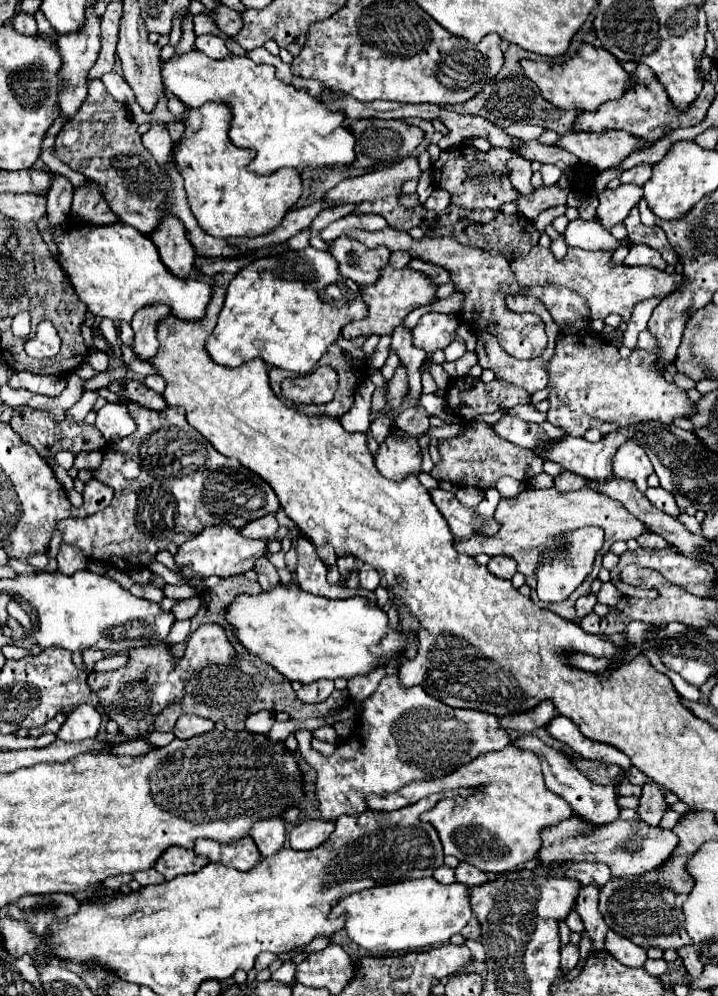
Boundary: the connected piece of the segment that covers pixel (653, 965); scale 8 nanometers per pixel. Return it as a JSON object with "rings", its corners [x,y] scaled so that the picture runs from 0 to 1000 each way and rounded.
{"rings":[[[901,963],[898,973],[907,975],[912,981],[918,981],[918,979],[923,979],[929,975],[929,965],[926,963]]]}

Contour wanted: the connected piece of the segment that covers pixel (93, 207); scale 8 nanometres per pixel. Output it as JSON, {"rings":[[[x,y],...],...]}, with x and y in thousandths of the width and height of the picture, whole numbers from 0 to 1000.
{"rings":[[[121,182],[113,188],[104,188],[99,218],[135,228],[163,224],[163,216],[155,212],[149,200],[138,192],[138,186],[132,186],[130,182]]]}

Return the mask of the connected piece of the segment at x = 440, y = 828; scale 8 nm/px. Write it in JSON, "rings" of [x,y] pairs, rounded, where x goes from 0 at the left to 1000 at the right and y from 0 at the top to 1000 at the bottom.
{"rings":[[[706,748],[698,754],[670,756],[670,760],[662,760],[653,768],[645,768],[618,780],[575,784],[545,798],[517,796],[511,800],[511,812],[550,814],[625,791],[656,791],[662,796],[653,800],[617,802],[600,814],[589,816],[586,822],[609,832],[620,858],[650,864],[675,877],[695,879],[742,862],[753,844],[751,834],[776,828],[798,816],[787,802],[759,790],[748,758],[720,752],[717,748]]]}

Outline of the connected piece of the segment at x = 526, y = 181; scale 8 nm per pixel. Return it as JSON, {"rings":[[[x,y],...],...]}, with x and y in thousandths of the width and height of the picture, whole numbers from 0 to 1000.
{"rings":[[[712,158],[712,160],[706,162],[706,168],[709,168],[712,186],[714,186],[726,196],[742,194],[742,188],[740,188],[740,164],[731,162],[728,158]]]}

